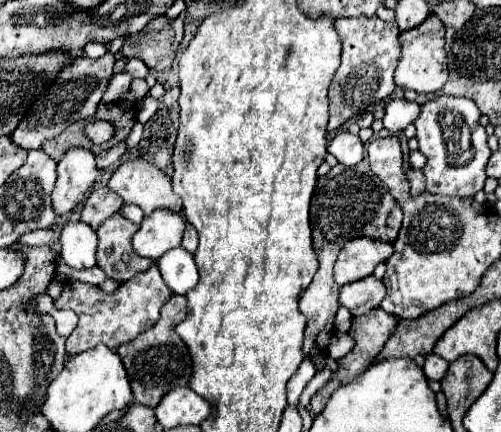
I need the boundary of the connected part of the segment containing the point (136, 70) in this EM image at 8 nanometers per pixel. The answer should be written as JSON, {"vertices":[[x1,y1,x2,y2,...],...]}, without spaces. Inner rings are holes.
{"vertices":[[131,58,129,62,127,62,127,68,125,68,133,78,145,78,147,74,149,74,149,68,143,64,143,62,139,62,139,60,135,60,135,58]]}

